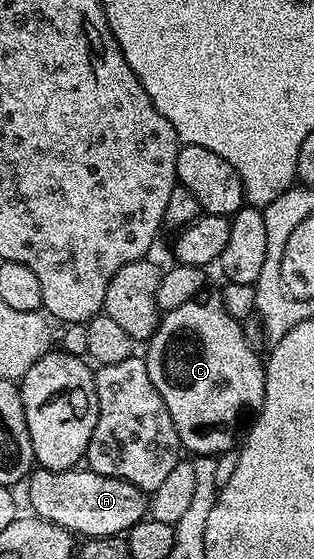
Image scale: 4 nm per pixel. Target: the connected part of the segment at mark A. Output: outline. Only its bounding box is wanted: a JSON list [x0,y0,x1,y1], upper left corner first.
[27,467,149,539]

